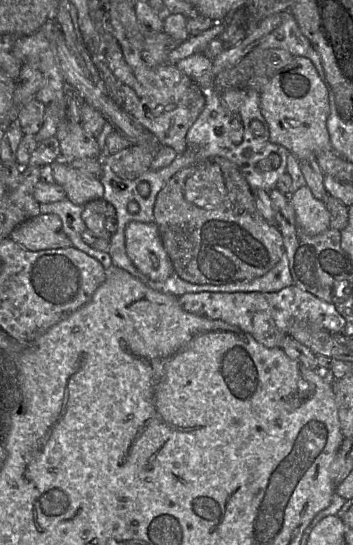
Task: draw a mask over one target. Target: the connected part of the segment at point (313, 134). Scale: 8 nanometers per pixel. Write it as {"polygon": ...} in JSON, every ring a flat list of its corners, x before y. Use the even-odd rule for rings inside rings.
{"polygon":[[294,56,289,65,277,72,260,91,260,110,264,116,272,143,285,147,297,160,302,161,322,151,334,152,327,130,330,113,328,91,309,58]]}

